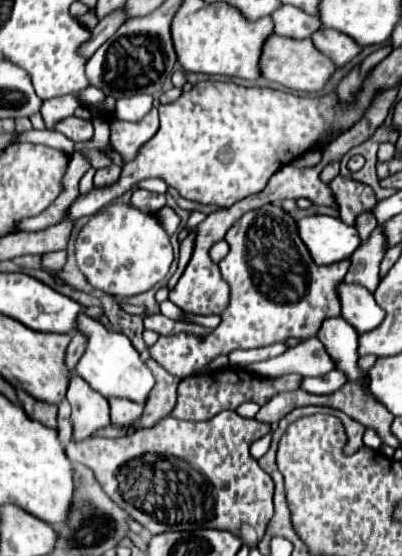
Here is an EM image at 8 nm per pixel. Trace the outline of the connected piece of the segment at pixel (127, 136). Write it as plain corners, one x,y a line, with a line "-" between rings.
152,108
146,118
138,122
122,122
116,116
108,116
110,124
110,142
116,152
124,158
124,162
136,156
138,148
146,144
158,130
158,110

